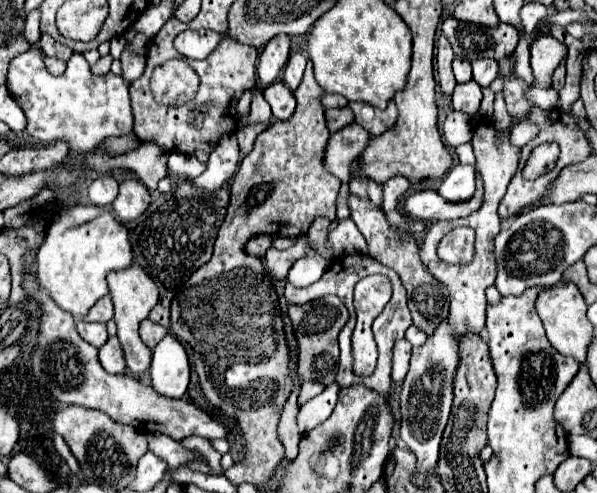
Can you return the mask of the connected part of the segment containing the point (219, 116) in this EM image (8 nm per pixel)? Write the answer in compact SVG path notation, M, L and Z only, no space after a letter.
M173 16L167 20L167 24L159 30L159 34L149 42L149 50L147 50L147 66L145 72L139 80L129 84L129 94L131 94L131 108L133 108L133 116L135 116L135 134L143 140L143 142L155 142L159 144L163 150L167 152L183 152L183 154L191 154L195 152L195 148L205 146L207 152L213 152L219 144L219 140L229 134L235 132L237 128L237 100L241 98L241 94L247 88L253 88L257 84L257 50L253 46L245 46L239 44L231 38L225 38L205 60L191 60L191 68L199 74L201 78L201 86L197 96L183 104L183 106L163 106L157 104L151 88L149 88L149 78L151 72L155 70L155 66L159 62L171 60L171 58L183 58L175 46L175 34L183 32L185 24L175 20Z

